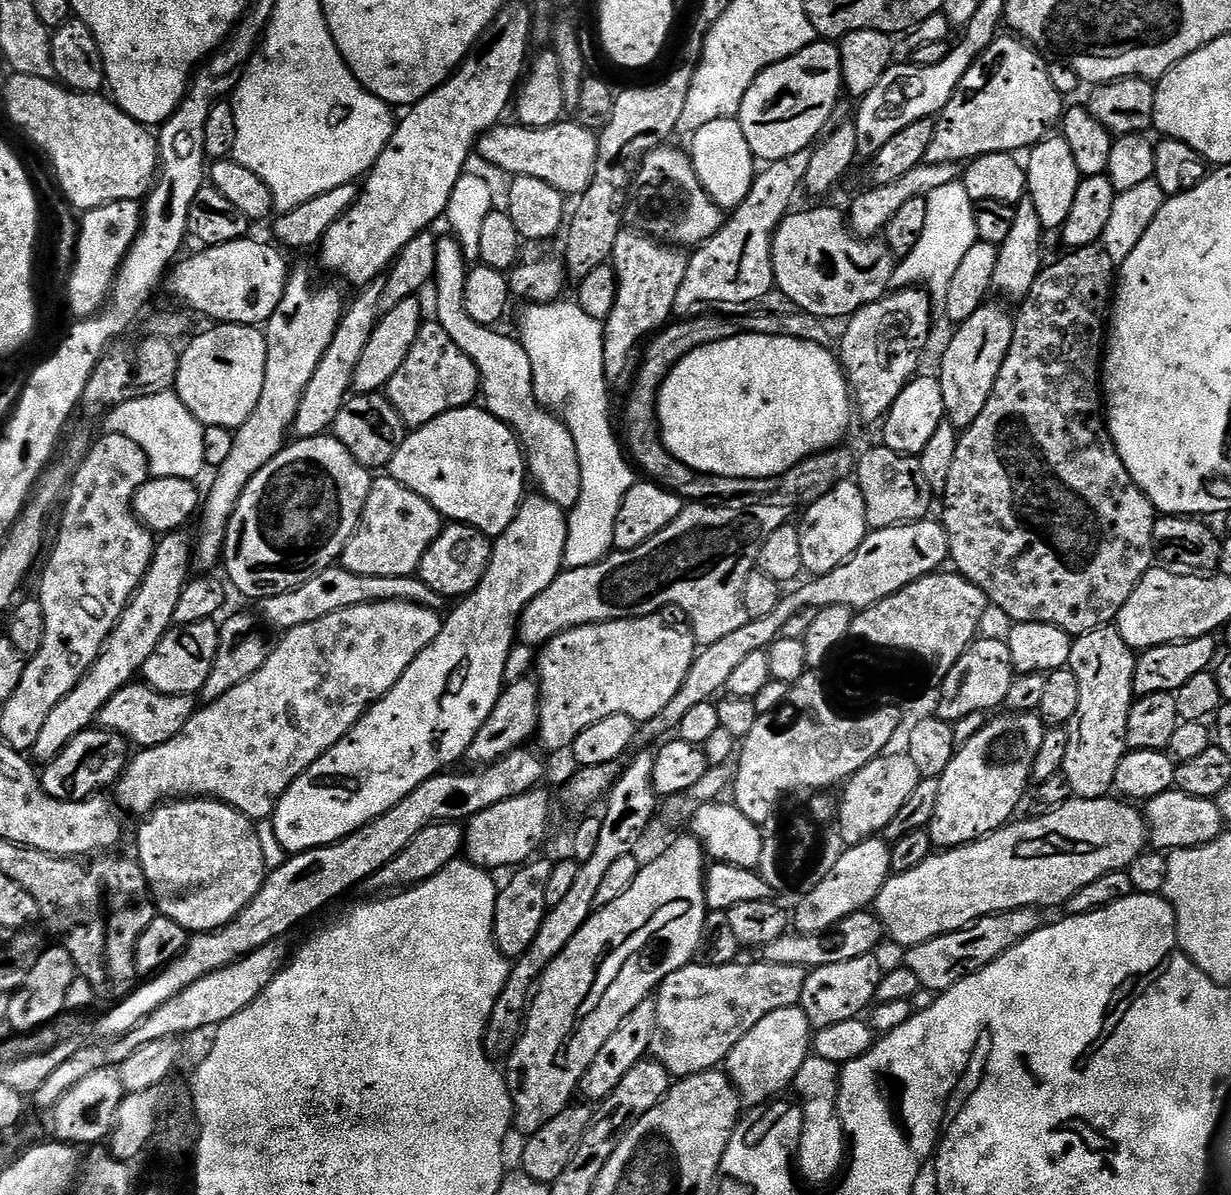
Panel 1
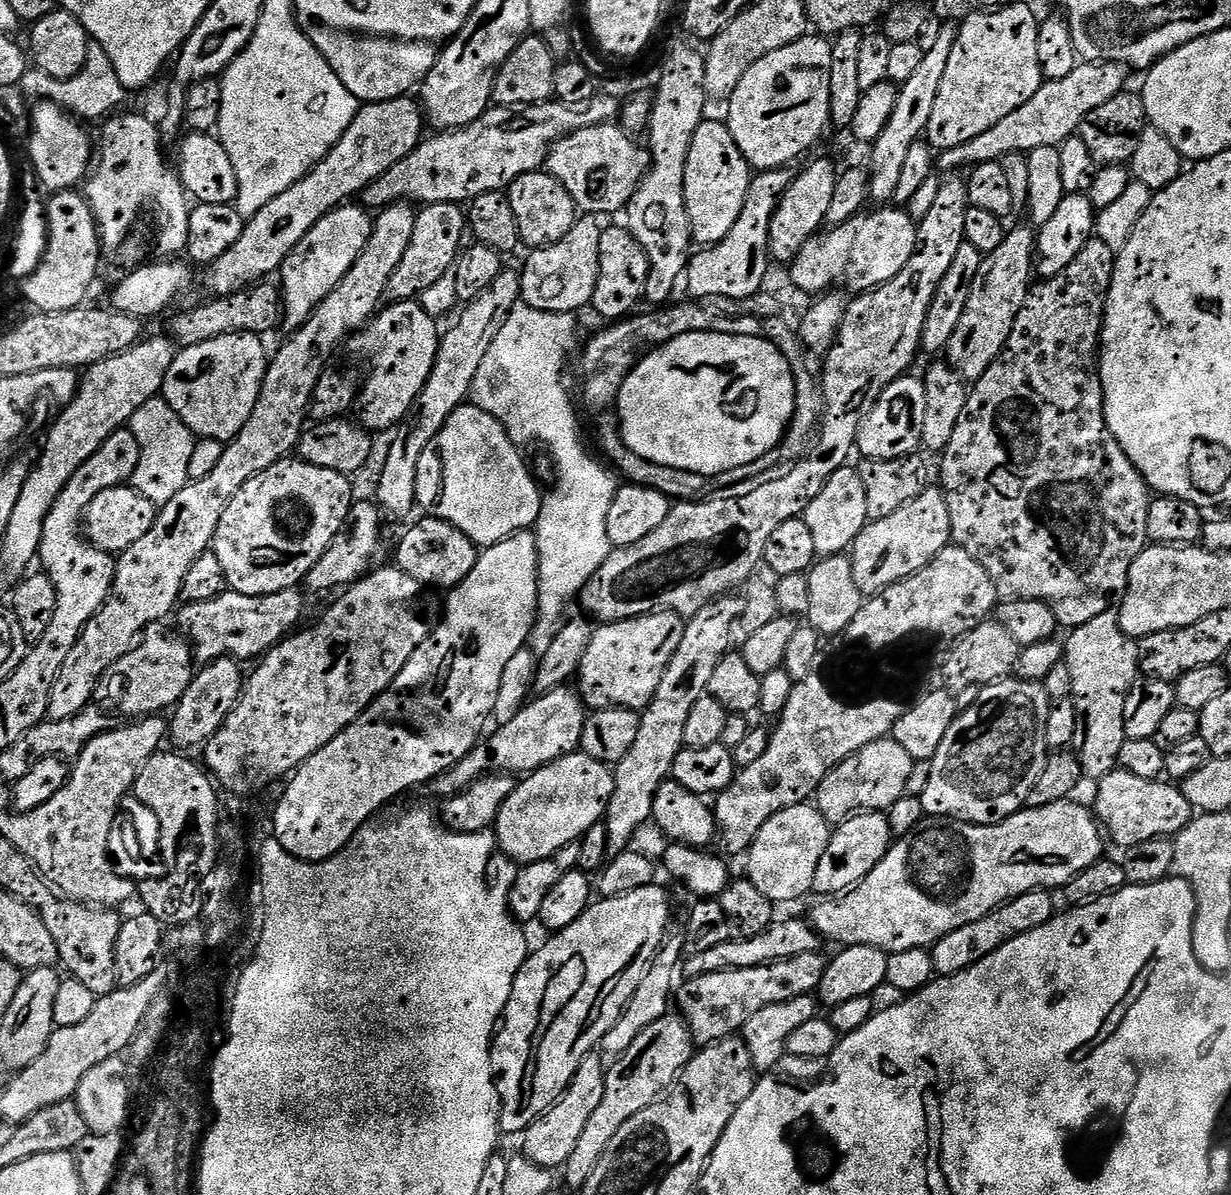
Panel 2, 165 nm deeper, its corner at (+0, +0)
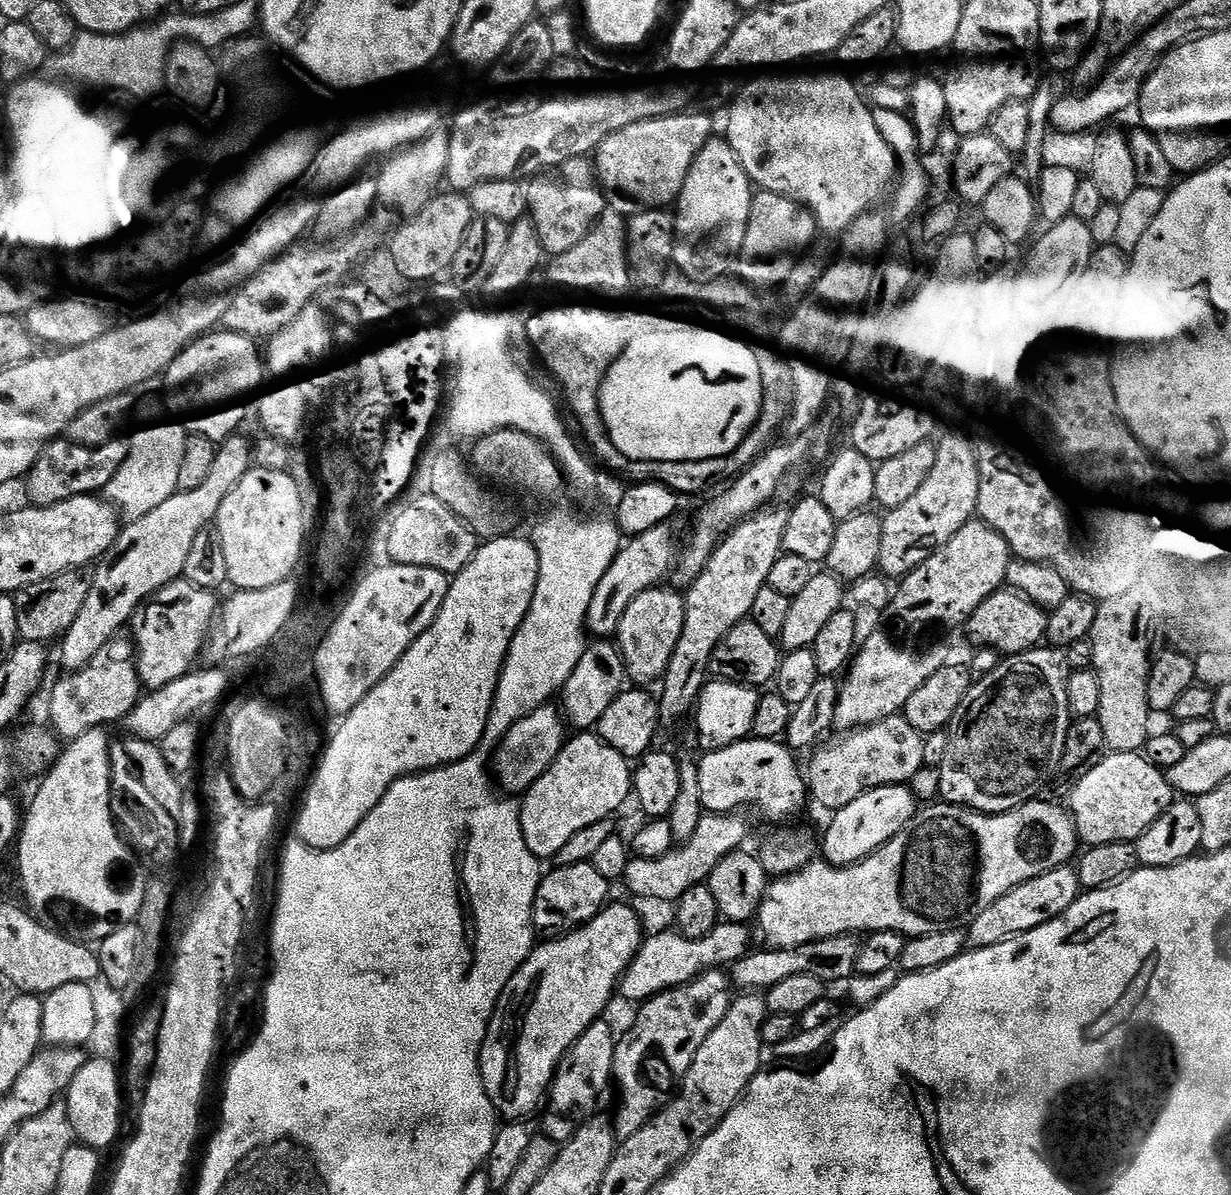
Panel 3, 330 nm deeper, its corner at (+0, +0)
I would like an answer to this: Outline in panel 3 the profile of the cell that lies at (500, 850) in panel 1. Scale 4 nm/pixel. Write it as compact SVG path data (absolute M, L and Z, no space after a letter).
M595 734L576 736L565 743L550 770L524 793L520 804L522 838L532 857L541 862L555 858L580 830L615 817L615 812L630 800L634 788L629 761L605 748Z

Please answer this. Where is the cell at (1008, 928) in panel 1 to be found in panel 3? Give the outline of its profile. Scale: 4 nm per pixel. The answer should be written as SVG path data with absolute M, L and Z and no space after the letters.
M1065 866L1055 874L1028 880L998 898L998 902L994 902L982 914L978 914L978 918L974 918L974 922L966 929L967 947L972 950L984 949L1001 944L1003 940L1011 940L1013 936L1023 936L1025 932L1034 930L1070 910L1081 892L1080 879L1076 876L1076 868L1072 866Z

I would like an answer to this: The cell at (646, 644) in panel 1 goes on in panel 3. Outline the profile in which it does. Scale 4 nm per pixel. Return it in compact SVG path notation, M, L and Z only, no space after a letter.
M655 587L649 592L638 594L634 602L622 614L622 622L618 626L614 640L620 649L620 658L629 681L636 686L652 686L661 679L664 671L670 666L670 658L674 654L674 646L678 646L678 638L682 638L684 625L684 596L671 596Z

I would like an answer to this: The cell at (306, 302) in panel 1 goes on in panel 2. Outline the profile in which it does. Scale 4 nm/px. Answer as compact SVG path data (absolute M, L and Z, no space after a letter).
M349 202L327 212L310 230L310 234L306 234L306 238L290 250L278 273L278 284L282 289L283 327L288 327L288 330L302 327L315 314L316 307L332 293L334 286L350 274L350 266L358 262L366 242L370 242L373 223L369 209Z

